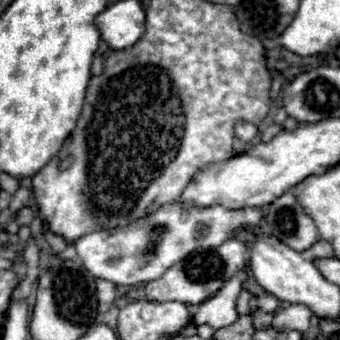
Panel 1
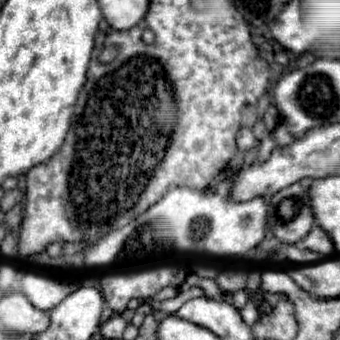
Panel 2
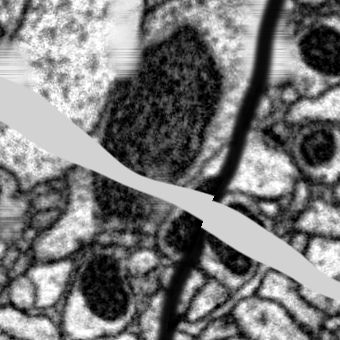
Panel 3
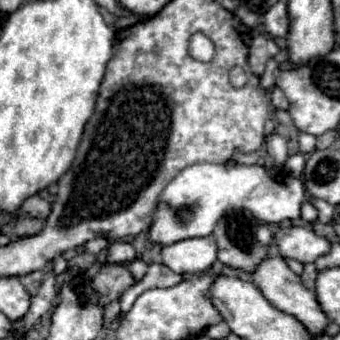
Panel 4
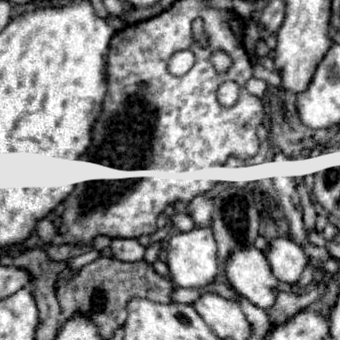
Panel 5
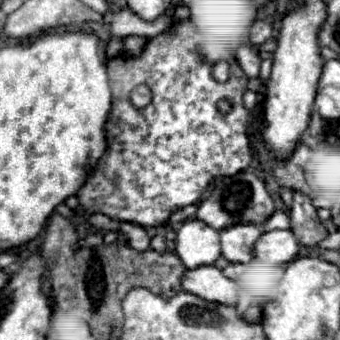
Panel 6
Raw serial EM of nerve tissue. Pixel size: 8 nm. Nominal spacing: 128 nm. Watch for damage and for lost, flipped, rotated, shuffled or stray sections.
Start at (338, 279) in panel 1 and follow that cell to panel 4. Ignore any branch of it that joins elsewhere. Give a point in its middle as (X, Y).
(300, 243)

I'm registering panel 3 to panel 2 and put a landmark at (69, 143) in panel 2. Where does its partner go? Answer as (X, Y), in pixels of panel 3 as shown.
(108, 107)

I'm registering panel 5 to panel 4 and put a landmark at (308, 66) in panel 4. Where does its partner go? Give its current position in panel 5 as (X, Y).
(308, 56)

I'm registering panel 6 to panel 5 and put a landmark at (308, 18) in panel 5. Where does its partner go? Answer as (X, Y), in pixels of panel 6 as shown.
(307, 29)

